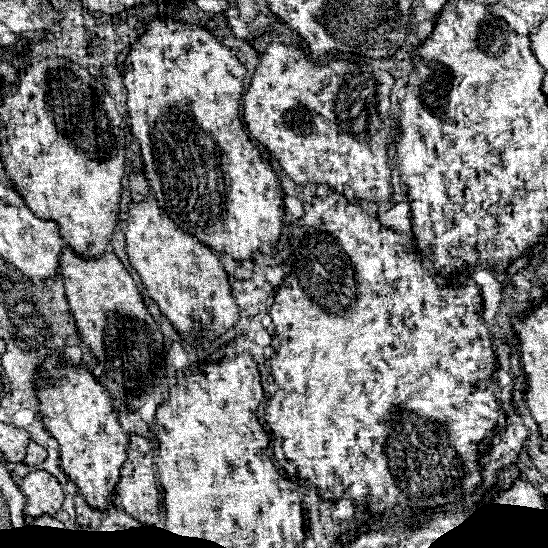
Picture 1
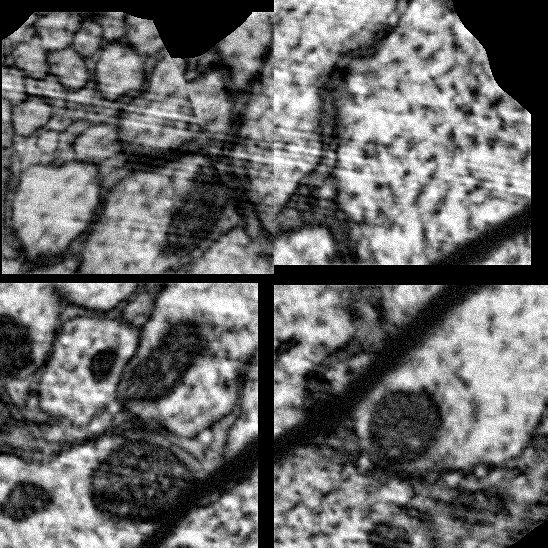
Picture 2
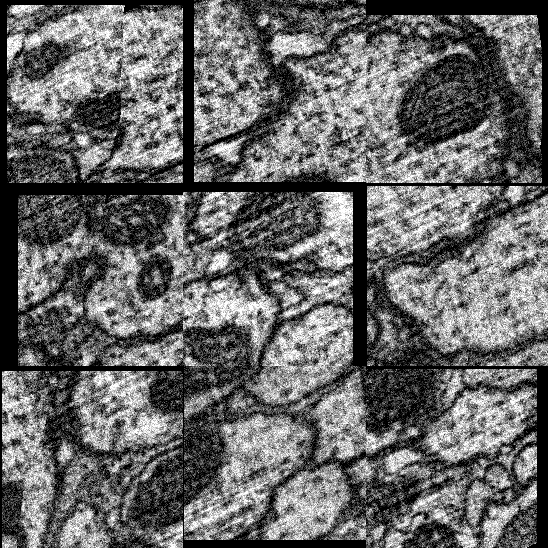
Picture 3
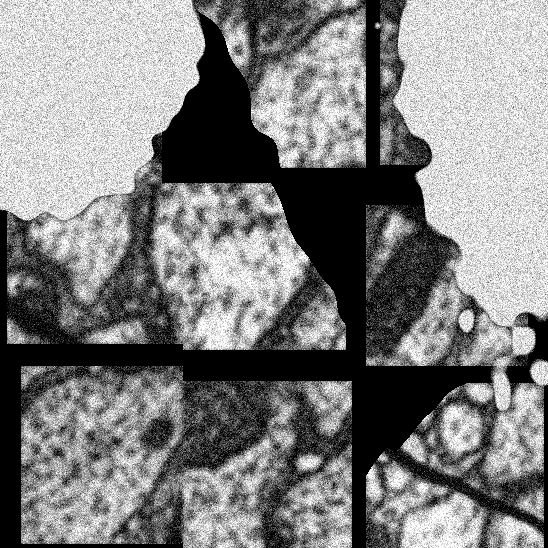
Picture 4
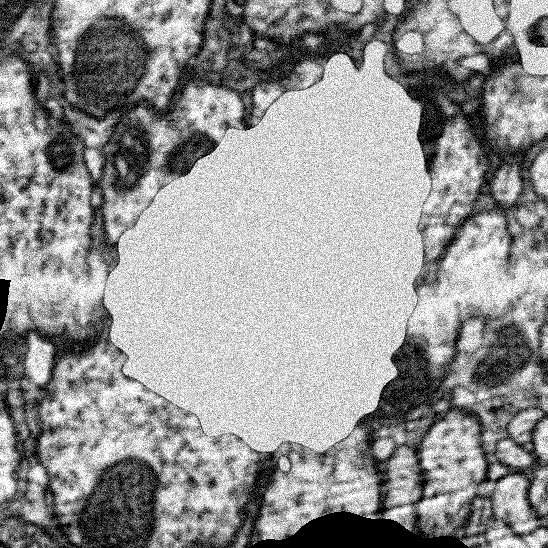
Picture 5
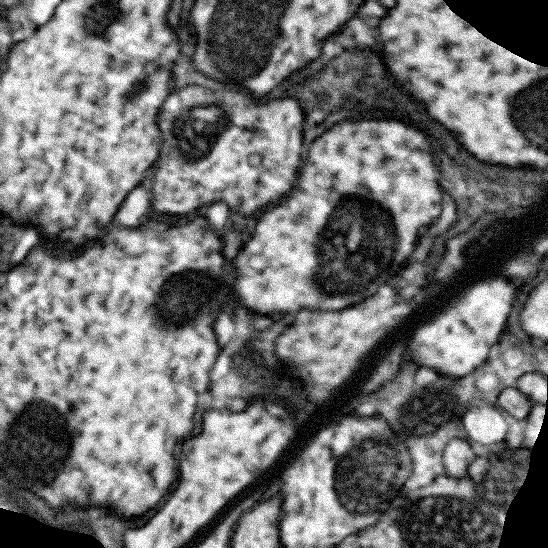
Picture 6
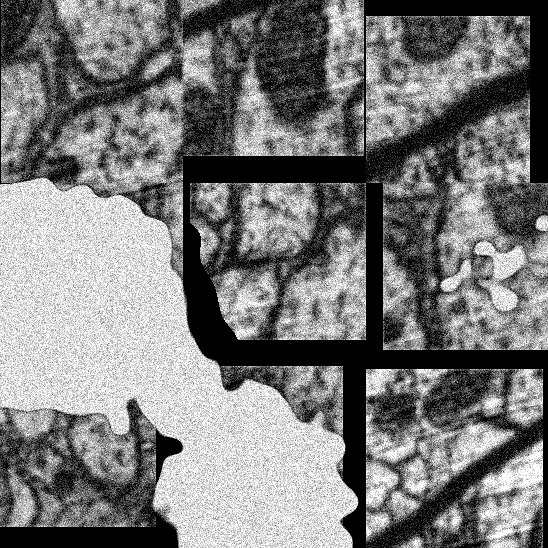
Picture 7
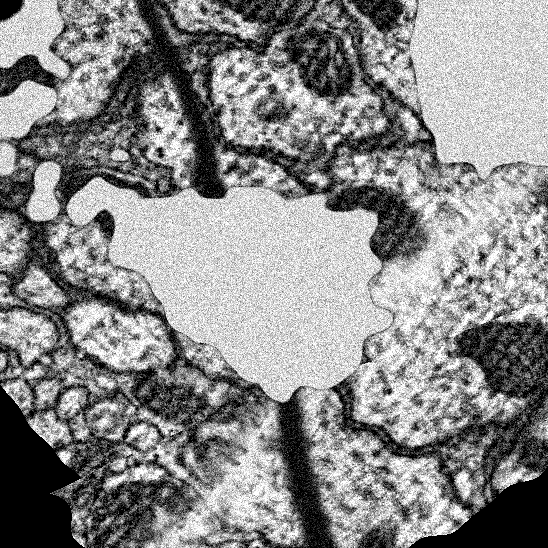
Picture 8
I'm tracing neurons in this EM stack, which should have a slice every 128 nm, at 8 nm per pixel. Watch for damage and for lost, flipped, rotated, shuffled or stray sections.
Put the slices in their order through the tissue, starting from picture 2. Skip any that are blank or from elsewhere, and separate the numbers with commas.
2, 4, 7, 5, 3, 1, 8, 6

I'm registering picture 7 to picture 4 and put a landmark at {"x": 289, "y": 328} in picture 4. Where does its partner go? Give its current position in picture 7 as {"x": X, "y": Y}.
{"x": 440, "y": 338}

